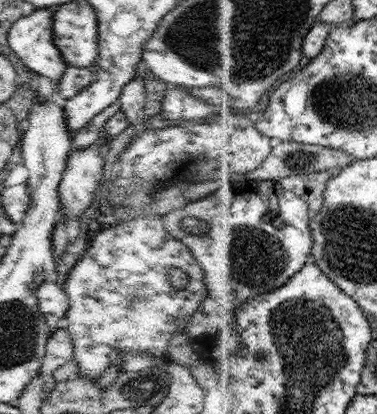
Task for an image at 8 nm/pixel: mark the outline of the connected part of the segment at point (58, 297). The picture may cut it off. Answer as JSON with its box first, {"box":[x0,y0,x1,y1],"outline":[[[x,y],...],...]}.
{"box":[37,281,69,334],"outline":[[[44,281],[37,288],[38,310],[45,316],[49,333],[54,334],[65,321],[66,312],[69,308],[69,298],[65,289],[56,281]]]}

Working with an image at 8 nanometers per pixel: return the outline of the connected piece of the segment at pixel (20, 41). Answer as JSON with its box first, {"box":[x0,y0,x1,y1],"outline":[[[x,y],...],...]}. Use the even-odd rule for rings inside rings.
{"box":[7,8,67,82],"outline":[[[40,8],[34,14],[20,18],[8,31],[7,40],[10,48],[32,72],[36,71],[36,74],[48,76],[50,80],[58,82],[64,74],[67,64],[54,42],[53,14],[48,8]]]}

